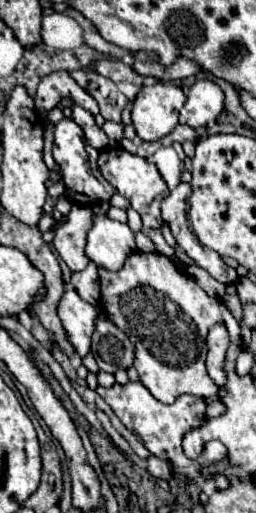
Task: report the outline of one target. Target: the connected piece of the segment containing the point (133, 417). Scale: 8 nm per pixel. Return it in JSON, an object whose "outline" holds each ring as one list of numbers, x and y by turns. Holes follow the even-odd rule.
{"outline":[[128,381,126,385,114,383,110,389,98,385,96,393,112,407,112,411,120,417,120,421,124,425,128,425,128,429,138,433,138,437,142,439,142,443,146,445,146,449,152,455,166,459,174,465,174,473,178,477,184,477,184,479,198,477,196,461,190,461,182,451,182,437,186,433,190,433,190,429,198,429,198,425,204,425,208,421,206,419,206,403,202,397,180,395,176,399,176,403,164,405,158,399,154,399,154,395,140,381],[172,445,178,445,178,449,172,449]]}

